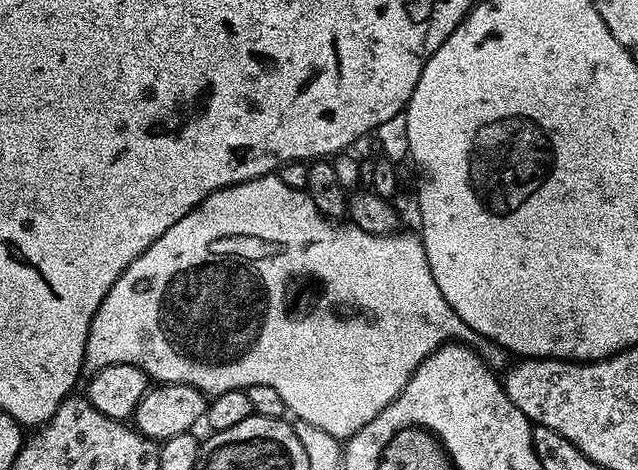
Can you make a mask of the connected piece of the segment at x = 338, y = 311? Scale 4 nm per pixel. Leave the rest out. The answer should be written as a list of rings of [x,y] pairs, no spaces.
[[[272,174],[270,176],[262,176],[261,178],[253,178],[249,182],[234,184],[228,188],[219,188],[213,194],[209,194],[209,198],[205,198],[192,212],[185,214],[185,218],[181,218],[181,222],[173,222],[173,226],[169,226],[169,230],[165,230],[165,234],[161,234],[161,238],[157,238],[157,242],[153,242],[153,246],[149,246],[149,250],[142,252],[141,255],[125,269],[121,274],[121,278],[117,278],[117,282],[113,282],[113,290],[109,290],[109,294],[105,294],[101,306],[89,326],[89,338],[85,346],[85,358],[83,362],[84,365],[91,370],[104,368],[105,366],[113,366],[114,364],[132,364],[133,366],[142,368],[152,381],[158,382],[159,384],[188,384],[194,388],[200,388],[208,397],[219,396],[222,392],[237,390],[238,388],[246,390],[249,386],[269,386],[272,390],[277,390],[277,394],[281,394],[281,399],[284,400],[288,413],[290,413],[295,420],[309,422],[309,426],[317,426],[318,429],[325,430],[325,434],[329,434],[341,442],[346,442],[350,440],[353,434],[357,434],[357,430],[361,430],[361,426],[373,422],[373,418],[377,418],[377,414],[381,414],[381,410],[385,410],[385,406],[389,406],[389,402],[393,402],[393,398],[397,398],[397,394],[401,394],[401,390],[405,390],[409,378],[413,378],[417,366],[421,366],[421,362],[425,362],[425,358],[429,358],[429,354],[436,352],[441,345],[452,342],[458,342],[468,346],[477,345],[479,356],[492,370],[503,370],[508,367],[509,353],[507,349],[501,347],[499,344],[495,344],[491,340],[481,339],[468,324],[461,322],[461,318],[457,318],[453,306],[449,306],[449,302],[445,302],[445,297],[441,295],[441,290],[437,290],[437,282],[433,282],[433,274],[429,270],[429,258],[425,258],[425,246],[423,245],[422,239],[420,239],[416,233],[414,236],[411,232],[400,230],[390,232],[387,236],[378,236],[377,234],[369,234],[365,230],[361,230],[356,224],[331,220],[328,216],[323,216],[321,210],[317,210],[317,206],[313,206],[313,198],[307,195],[306,191],[294,189],[286,185],[278,174]]]

